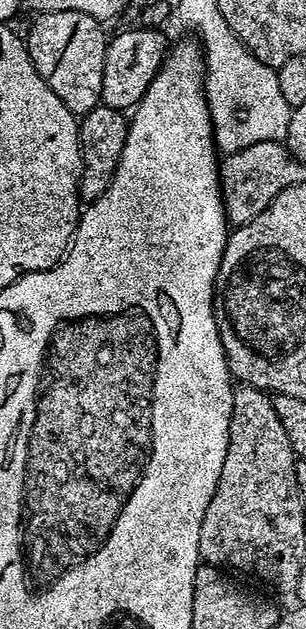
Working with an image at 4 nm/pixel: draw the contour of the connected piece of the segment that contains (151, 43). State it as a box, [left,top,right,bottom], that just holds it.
[101,27,169,111]

